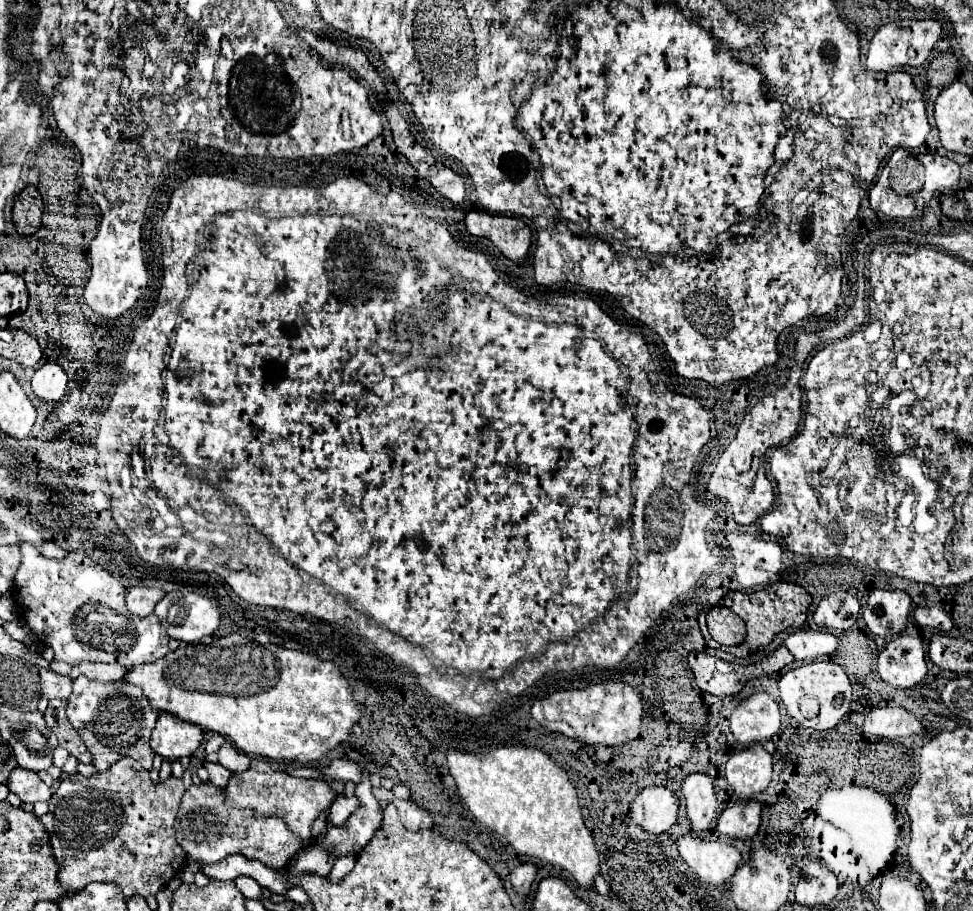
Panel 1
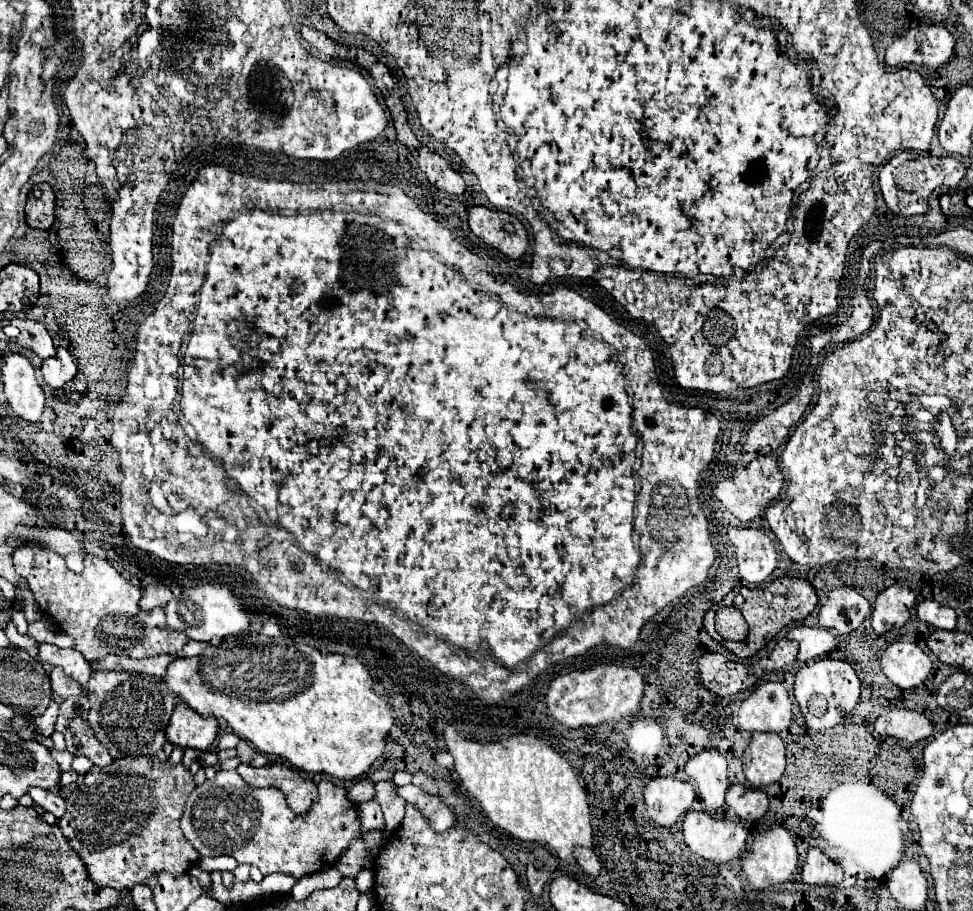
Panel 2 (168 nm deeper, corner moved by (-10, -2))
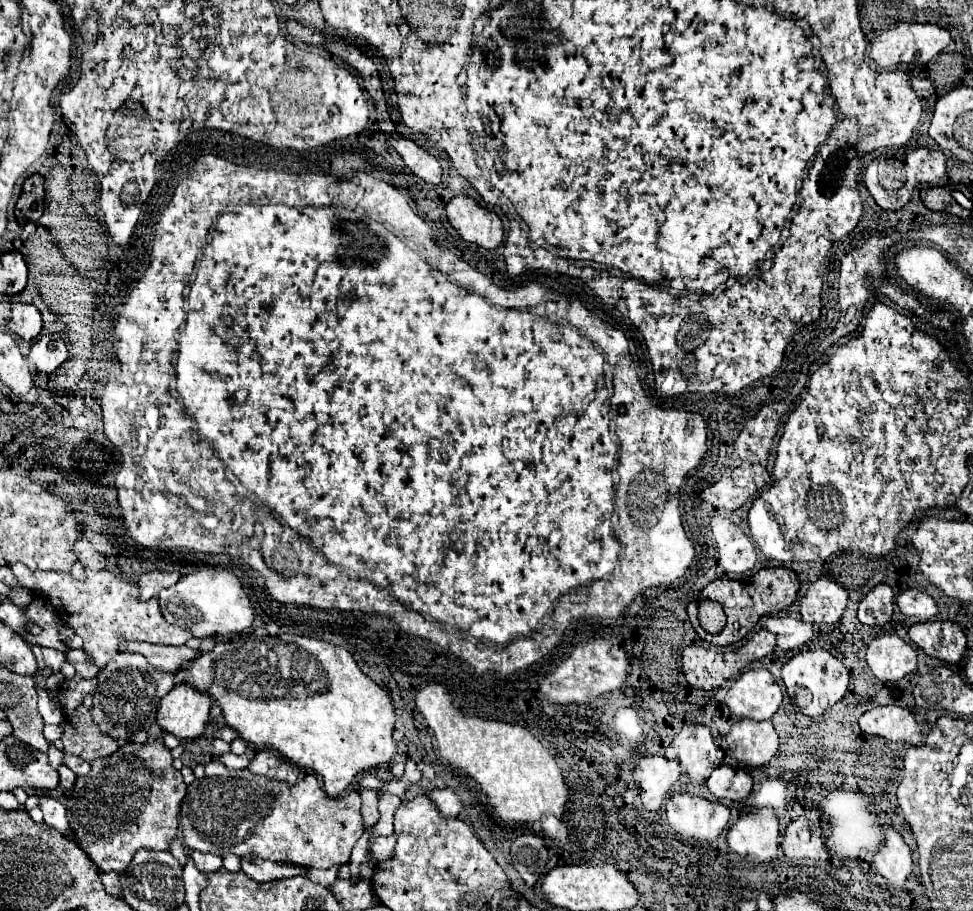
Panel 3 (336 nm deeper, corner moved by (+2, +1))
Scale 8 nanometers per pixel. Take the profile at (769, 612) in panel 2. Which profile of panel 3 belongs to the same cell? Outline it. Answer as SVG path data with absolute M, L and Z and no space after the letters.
M762 568L750 578L744 578L744 580L722 580L722 584L726 584L726 592L720 598L720 604L722 604L722 608L724 608L724 612L728 616L728 622L726 622L726 626L724 626L724 630L720 634L712 636L712 634L706 633L701 628L698 621L698 600L693 600L687 607L689 620L698 636L702 640L706 640L706 642L716 644L716 646L738 642L740 638L744 638L754 628L754 624L762 616L776 614L776 612L788 608L796 600L796 594L798 594L798 588L800 588L800 582L798 582L796 574L786 570L786 568Z

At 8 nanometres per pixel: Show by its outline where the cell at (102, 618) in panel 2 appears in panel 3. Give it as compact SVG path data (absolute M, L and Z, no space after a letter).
M14 564L10 566L10 570L22 586L26 586L28 590L40 590L48 598L48 602L54 604L62 620L70 624L78 636L82 636L86 654L90 654L98 666L106 666L114 658L114 654L120 652L122 642L180 646L192 638L192 632L172 626L164 620L156 598L140 602L138 586L124 582L108 570L86 570L86 582L72 578L72 574L68 572L30 572L24 564Z

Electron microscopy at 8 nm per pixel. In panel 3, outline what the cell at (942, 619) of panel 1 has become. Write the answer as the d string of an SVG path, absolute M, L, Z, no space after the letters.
M906 590L896 598L896 604L900 608L902 614L906 616L916 616L920 620L934 620L934 616L938 614L938 606L936 602L920 592L920 590Z

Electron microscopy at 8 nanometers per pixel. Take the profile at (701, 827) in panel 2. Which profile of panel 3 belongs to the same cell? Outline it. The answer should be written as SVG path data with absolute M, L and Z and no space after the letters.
M688 792L670 798L668 804L670 826L686 838L714 842L724 834L728 818L728 806Z

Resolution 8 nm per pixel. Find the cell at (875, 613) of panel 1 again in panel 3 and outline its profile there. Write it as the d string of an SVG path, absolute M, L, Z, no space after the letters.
M878 584L870 590L860 606L858 606L858 620L862 624L886 624L894 612L894 592L888 584Z

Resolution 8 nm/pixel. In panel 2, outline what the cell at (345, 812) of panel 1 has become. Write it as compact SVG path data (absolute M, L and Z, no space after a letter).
M378 781L376 783L374 801L378 801L380 807L382 807L384 829L386 831L394 831L400 825L402 817L404 817L404 805L406 805L406 801L400 799L400 795L392 793L390 781Z

